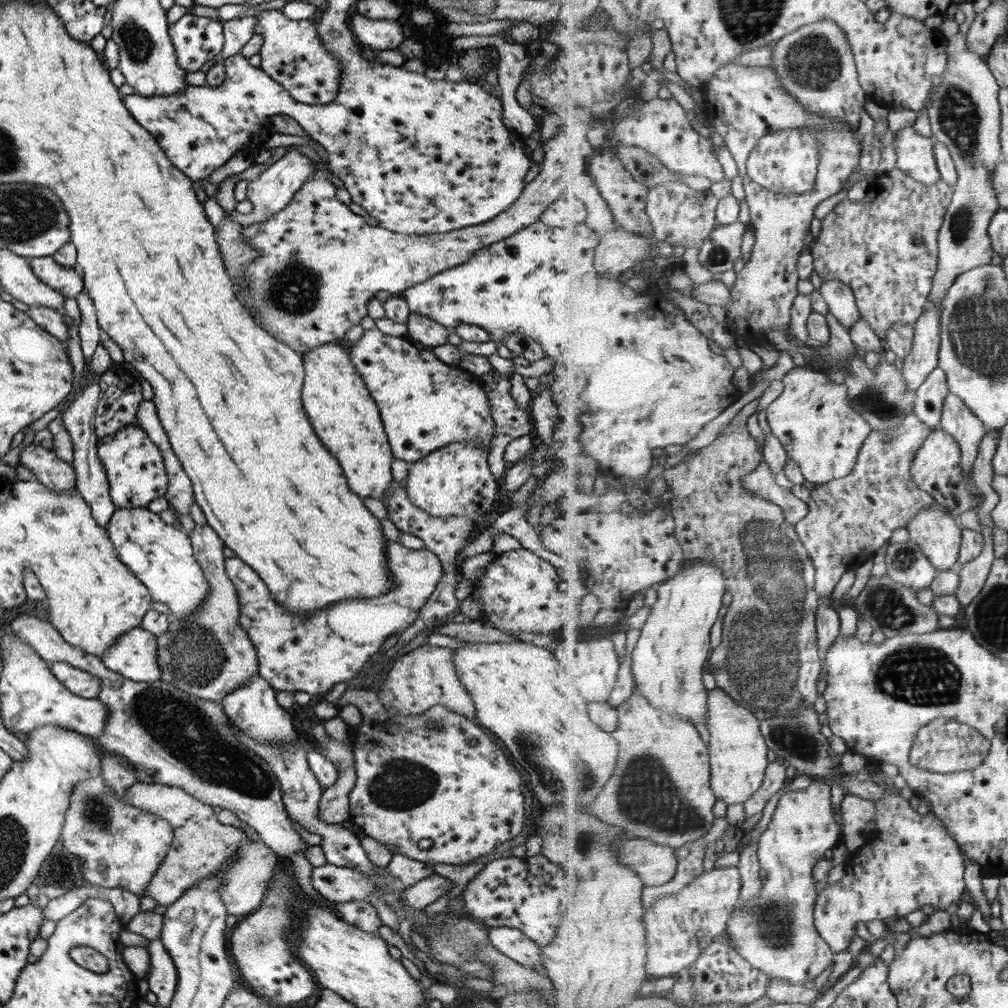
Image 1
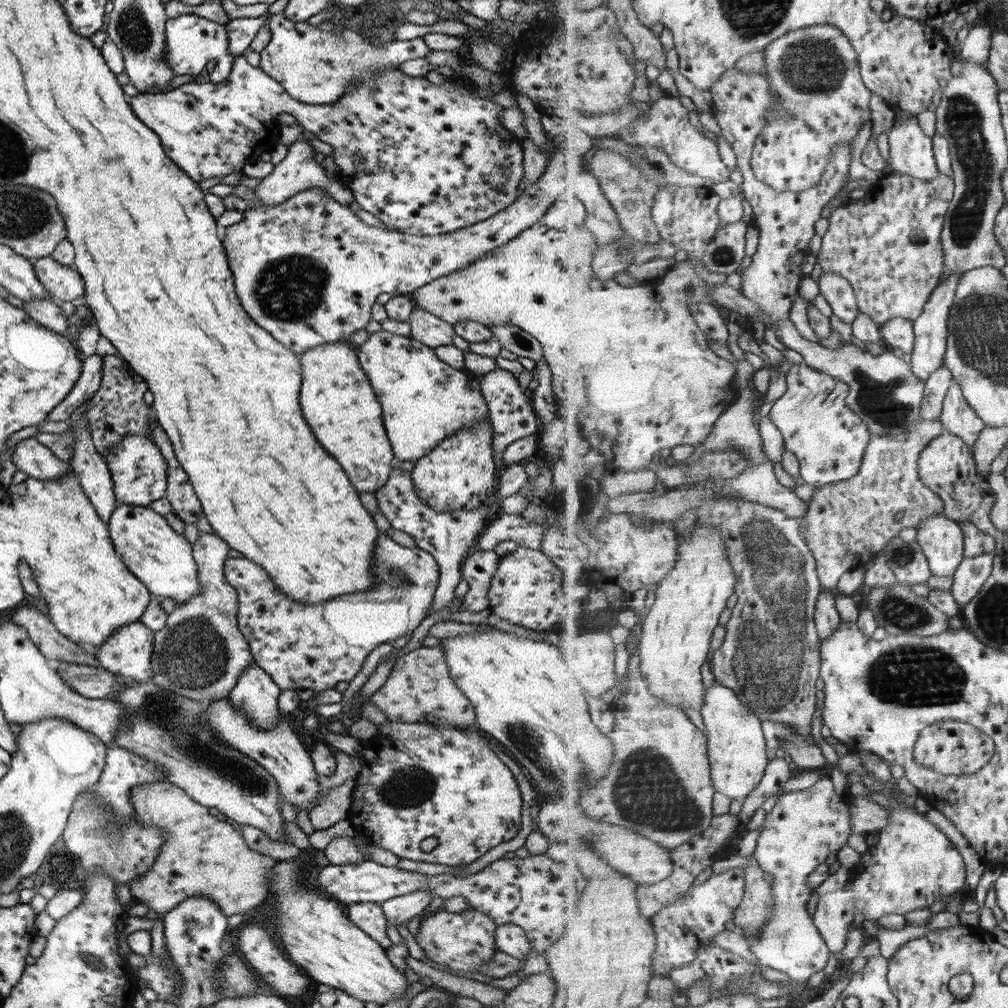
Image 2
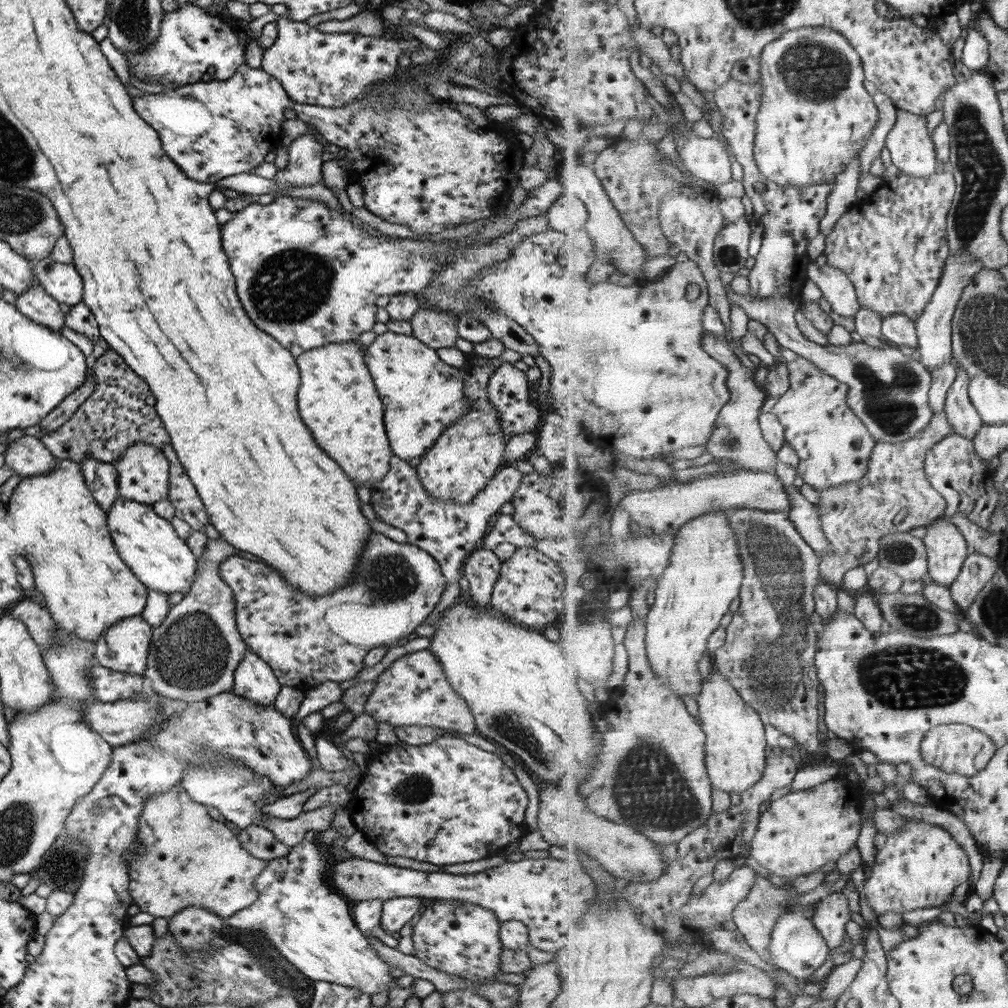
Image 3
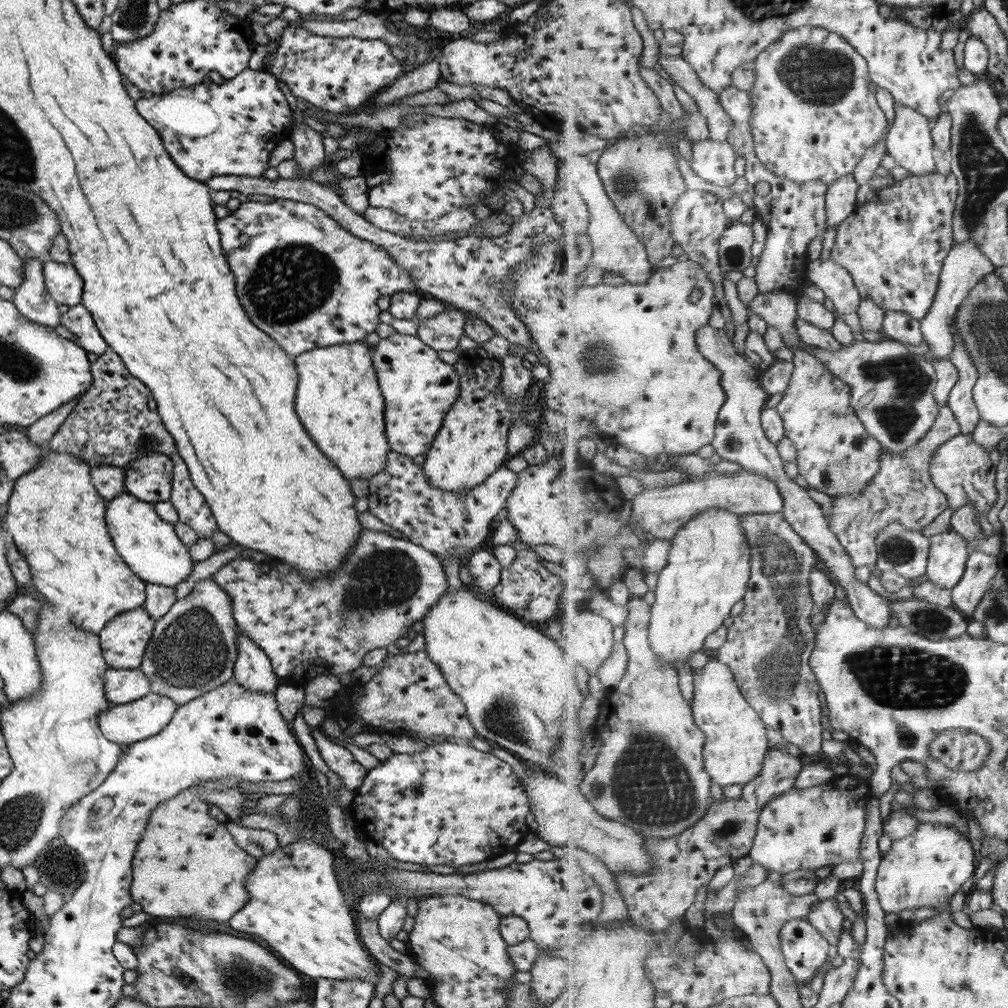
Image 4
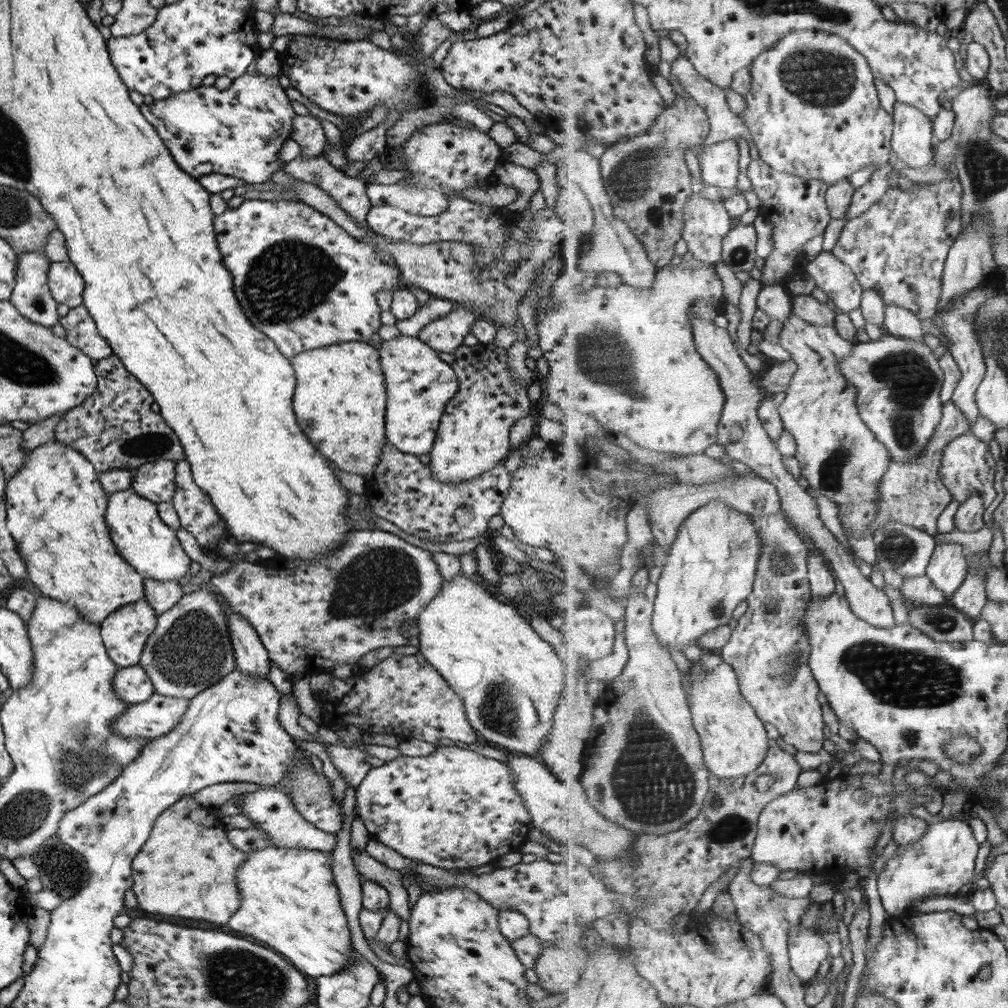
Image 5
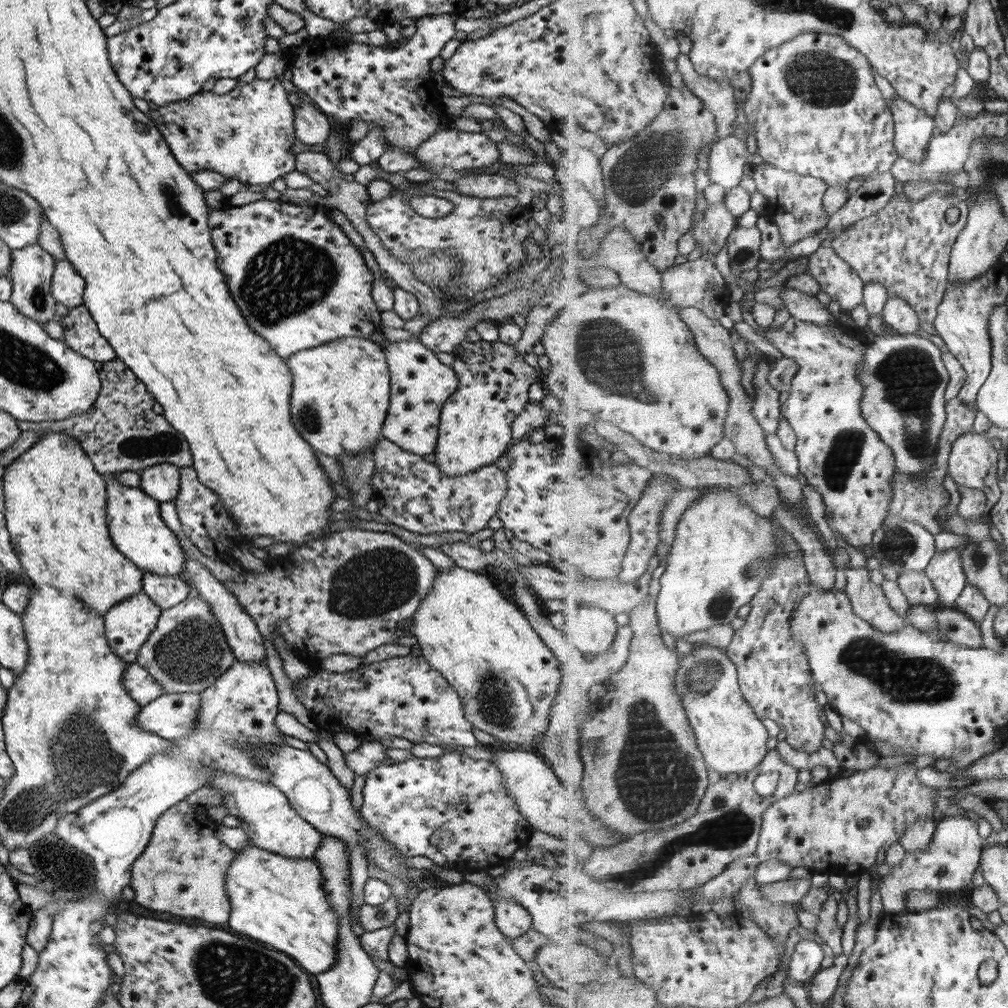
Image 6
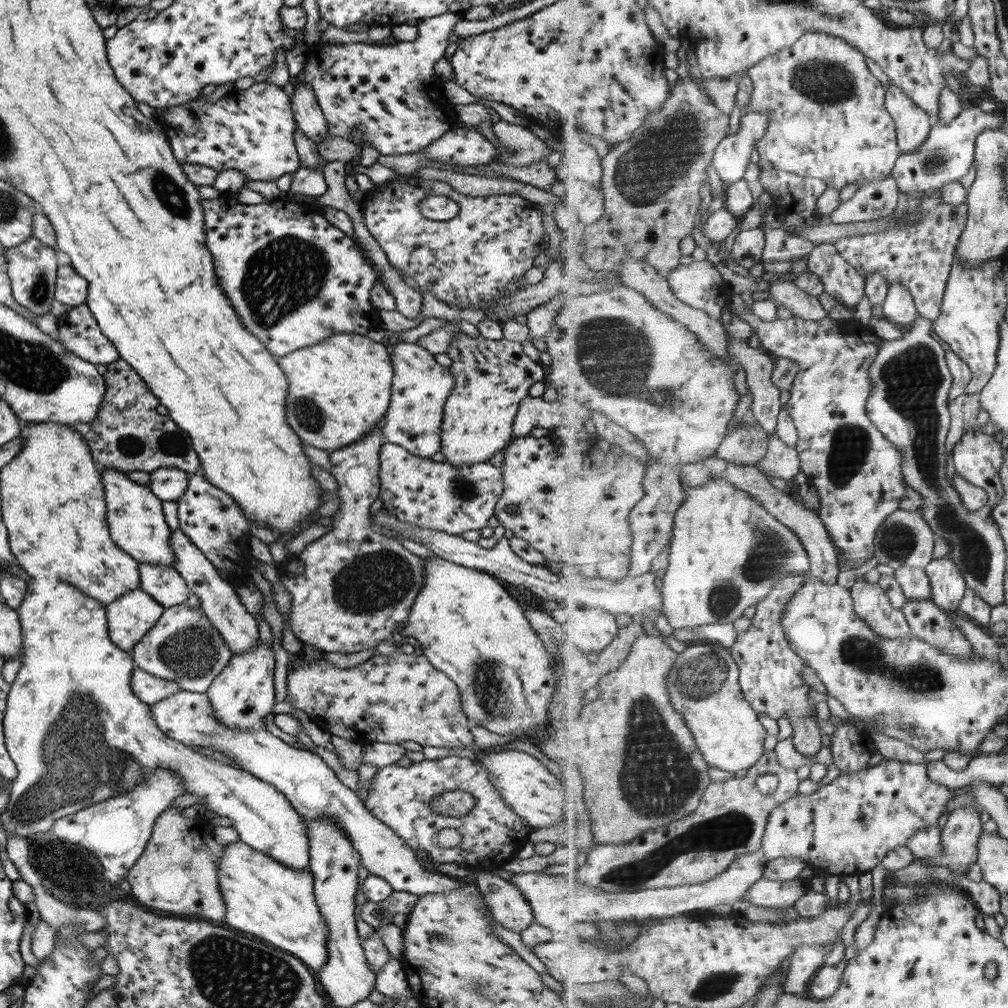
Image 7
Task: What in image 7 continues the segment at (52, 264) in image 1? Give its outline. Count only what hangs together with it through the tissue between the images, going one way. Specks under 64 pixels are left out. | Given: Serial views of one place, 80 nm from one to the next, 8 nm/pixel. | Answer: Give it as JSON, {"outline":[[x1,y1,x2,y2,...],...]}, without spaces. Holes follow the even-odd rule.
{"outline":[[70,264,58,266,54,284,54,299,68,307,83,304,86,299,87,285,88,282,81,278]]}

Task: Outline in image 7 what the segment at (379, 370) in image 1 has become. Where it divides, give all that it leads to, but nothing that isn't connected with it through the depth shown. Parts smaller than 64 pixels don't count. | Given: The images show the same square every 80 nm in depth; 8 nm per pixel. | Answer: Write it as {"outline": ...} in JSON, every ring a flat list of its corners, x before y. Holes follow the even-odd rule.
{"outline":[[403,341,389,352,393,377,390,400,382,418,382,438,404,448,413,456,430,457,440,451,440,432,443,406,453,388,453,377,448,369,437,364,427,350]]}

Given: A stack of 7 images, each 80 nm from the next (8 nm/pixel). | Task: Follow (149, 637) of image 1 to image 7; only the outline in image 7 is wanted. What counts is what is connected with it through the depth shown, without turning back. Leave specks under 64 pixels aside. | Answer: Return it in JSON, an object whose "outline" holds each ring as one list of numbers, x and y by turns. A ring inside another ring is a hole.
{"outline":[[139,587,124,592,104,608,109,638,126,653,130,652,164,611,152,596]]}

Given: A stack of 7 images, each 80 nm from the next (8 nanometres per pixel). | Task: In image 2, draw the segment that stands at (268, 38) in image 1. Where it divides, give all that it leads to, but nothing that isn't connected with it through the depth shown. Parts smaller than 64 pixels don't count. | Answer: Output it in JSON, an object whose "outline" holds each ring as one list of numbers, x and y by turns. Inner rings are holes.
{"outline":[[283,13,270,14,264,25,267,25,271,36,265,48,258,52,258,67,281,83,282,90,291,98,303,104,333,104,354,82,367,79,380,70,396,68,405,60,421,58,428,52,421,37,378,43,351,29,340,33,325,32,307,21,287,20]]}

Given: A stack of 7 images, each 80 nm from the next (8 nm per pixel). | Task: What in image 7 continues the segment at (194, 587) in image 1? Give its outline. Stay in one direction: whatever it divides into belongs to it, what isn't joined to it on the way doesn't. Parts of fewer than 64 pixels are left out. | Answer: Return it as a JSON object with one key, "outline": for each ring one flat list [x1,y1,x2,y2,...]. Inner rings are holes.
{"outline":[[117,470,100,471,106,506,106,523,110,539,139,564,173,567,175,560,169,546,170,528,164,521,162,500,159,500,147,485,135,484]]}

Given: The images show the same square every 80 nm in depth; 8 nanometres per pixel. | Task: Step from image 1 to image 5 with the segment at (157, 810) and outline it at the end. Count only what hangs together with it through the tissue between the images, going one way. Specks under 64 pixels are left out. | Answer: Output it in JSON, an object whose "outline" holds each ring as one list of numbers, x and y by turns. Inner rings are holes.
{"outline":[[191,794,181,796,163,810,153,822,147,841,131,861,131,892,135,895,138,908,145,913,225,924,239,906,236,868,247,858,247,854,233,848,227,841,225,831,212,810,199,805]]}

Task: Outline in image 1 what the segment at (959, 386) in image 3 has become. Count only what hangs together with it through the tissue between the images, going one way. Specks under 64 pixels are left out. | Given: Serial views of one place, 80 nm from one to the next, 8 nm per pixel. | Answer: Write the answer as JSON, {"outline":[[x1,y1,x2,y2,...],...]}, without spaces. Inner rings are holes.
{"outline":[[949,394,944,403,940,427,955,437,962,450,962,466,965,478,972,476,980,444,989,430,959,396]]}

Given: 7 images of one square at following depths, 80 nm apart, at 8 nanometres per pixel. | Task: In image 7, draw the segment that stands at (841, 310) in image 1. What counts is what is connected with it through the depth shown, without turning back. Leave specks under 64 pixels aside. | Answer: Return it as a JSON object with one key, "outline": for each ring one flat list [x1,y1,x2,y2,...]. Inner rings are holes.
{"outline":[[821,243,808,255,807,269,821,277,826,291,853,309,866,296,866,278,838,252,834,243]]}

